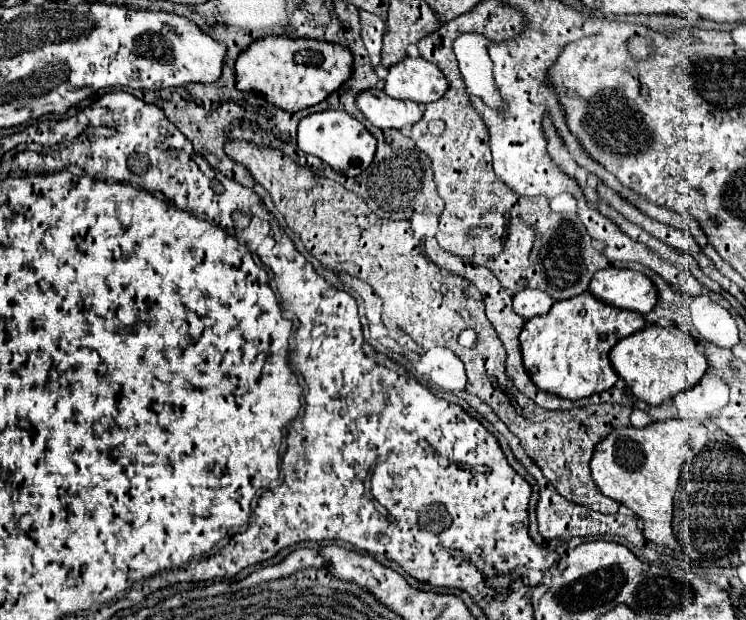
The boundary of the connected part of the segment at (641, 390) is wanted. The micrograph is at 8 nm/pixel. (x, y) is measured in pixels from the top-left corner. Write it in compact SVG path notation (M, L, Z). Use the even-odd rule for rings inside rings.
M656 323L624 337L610 351L610 363L614 371L626 381L630 391L650 403L660 405L690 385L696 385L706 373L706 355L698 351L698 341L678 325L660 327Z

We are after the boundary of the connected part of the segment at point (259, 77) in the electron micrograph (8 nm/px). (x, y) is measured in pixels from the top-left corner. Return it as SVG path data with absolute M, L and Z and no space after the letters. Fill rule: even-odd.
M266 37L254 41L236 61L236 87L266 97L268 103L296 113L324 101L352 77L354 57L344 45L310 37Z

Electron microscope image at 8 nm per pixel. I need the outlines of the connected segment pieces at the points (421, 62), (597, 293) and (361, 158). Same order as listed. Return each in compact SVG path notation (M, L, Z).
M406 57L390 67L384 91L394 99L412 99L426 105L438 101L448 91L448 81L438 65L422 57Z
M600 269L588 289L594 297L620 309L650 313L658 301L658 291L650 277L634 269Z
M328 109L328 111L320 111L314 115L308 115L300 121L298 125L298 147L308 153L308 155L316 155L320 157L324 163L328 163L336 173L354 177L360 175L374 159L374 151L376 151L376 137L358 121L354 119L350 113L338 109Z

